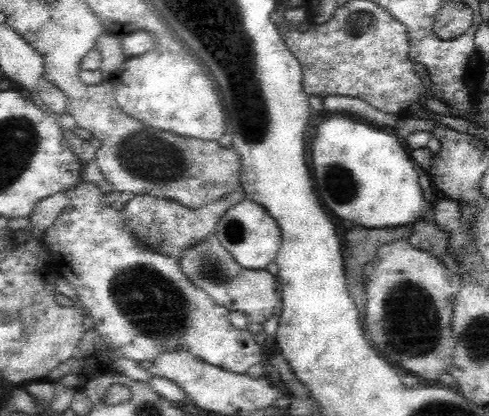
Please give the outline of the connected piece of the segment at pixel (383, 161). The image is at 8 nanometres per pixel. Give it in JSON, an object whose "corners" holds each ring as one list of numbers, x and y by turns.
{"corners":[[332,116,324,120,312,142,312,172,316,180,316,192,324,206,344,220,358,222,366,228,390,228,390,226,412,226,424,214,424,190,420,186,418,166,414,164,410,152,404,148,402,138,396,132,384,132,370,128,366,124,354,122,350,118]]}

